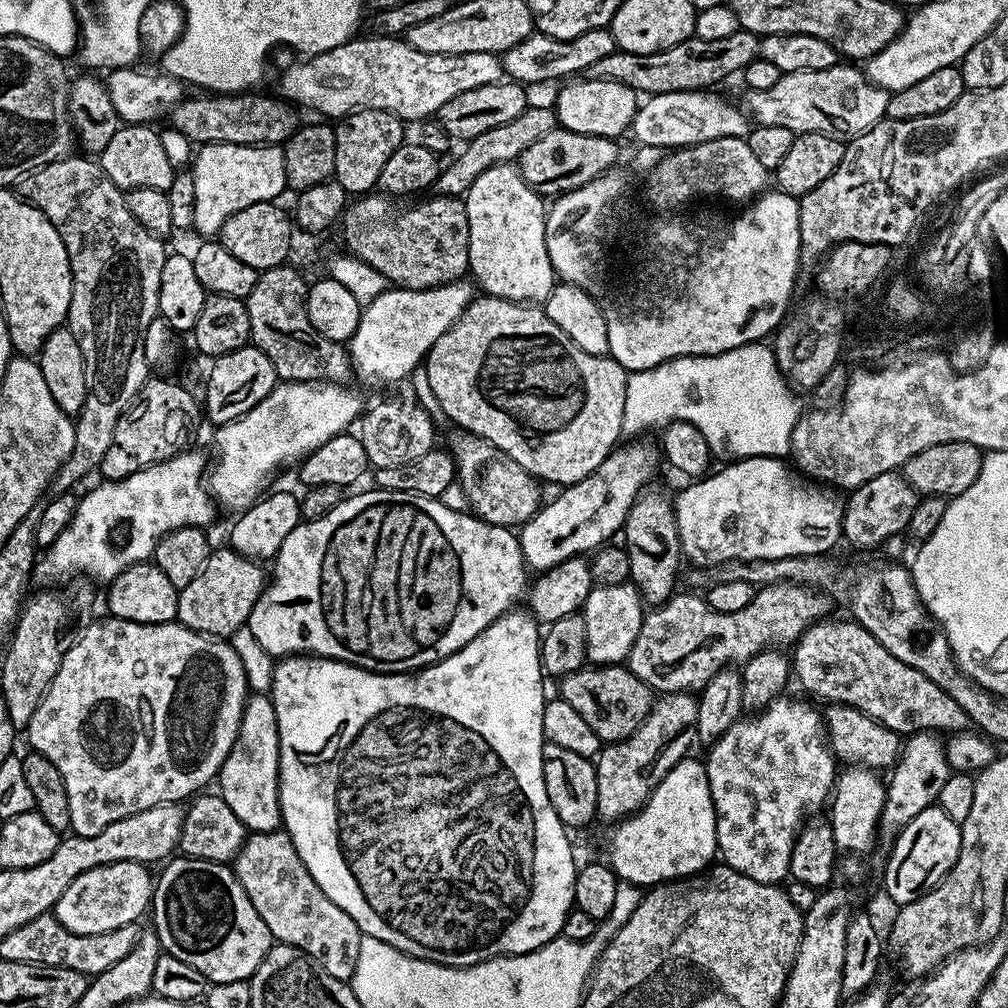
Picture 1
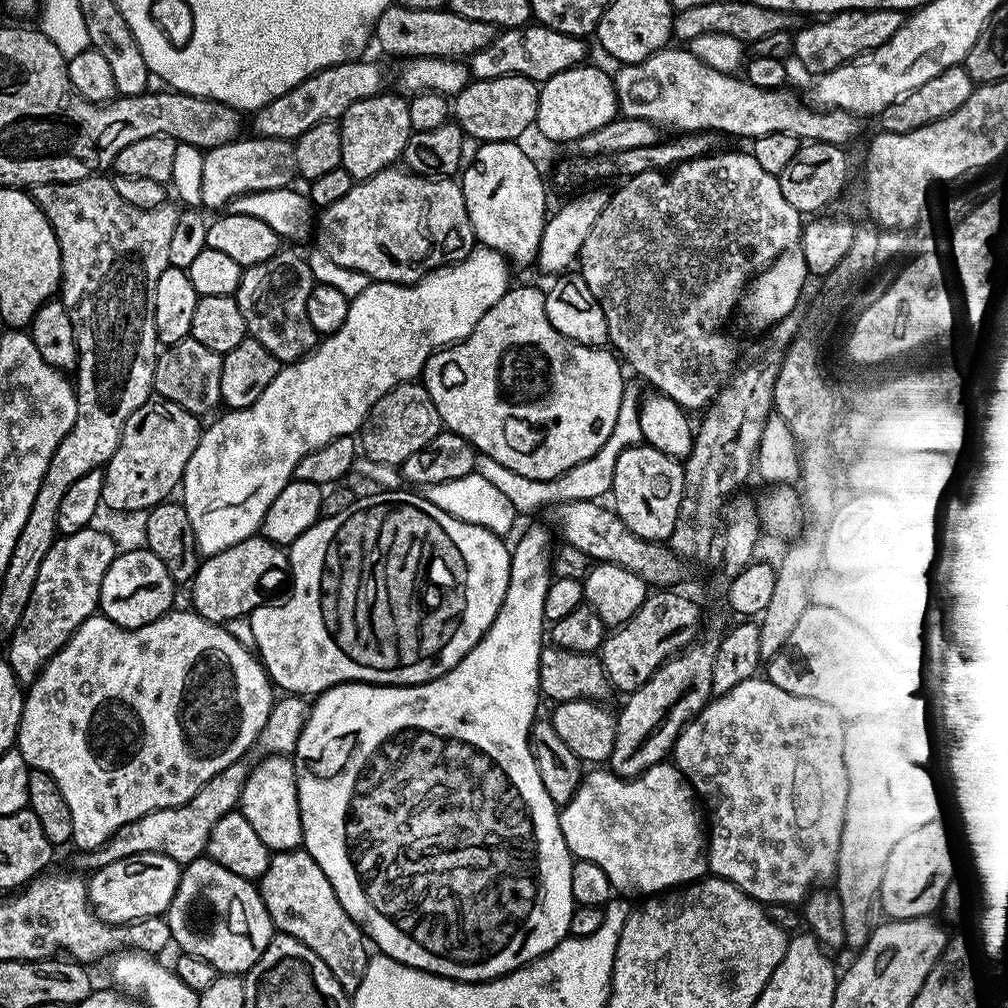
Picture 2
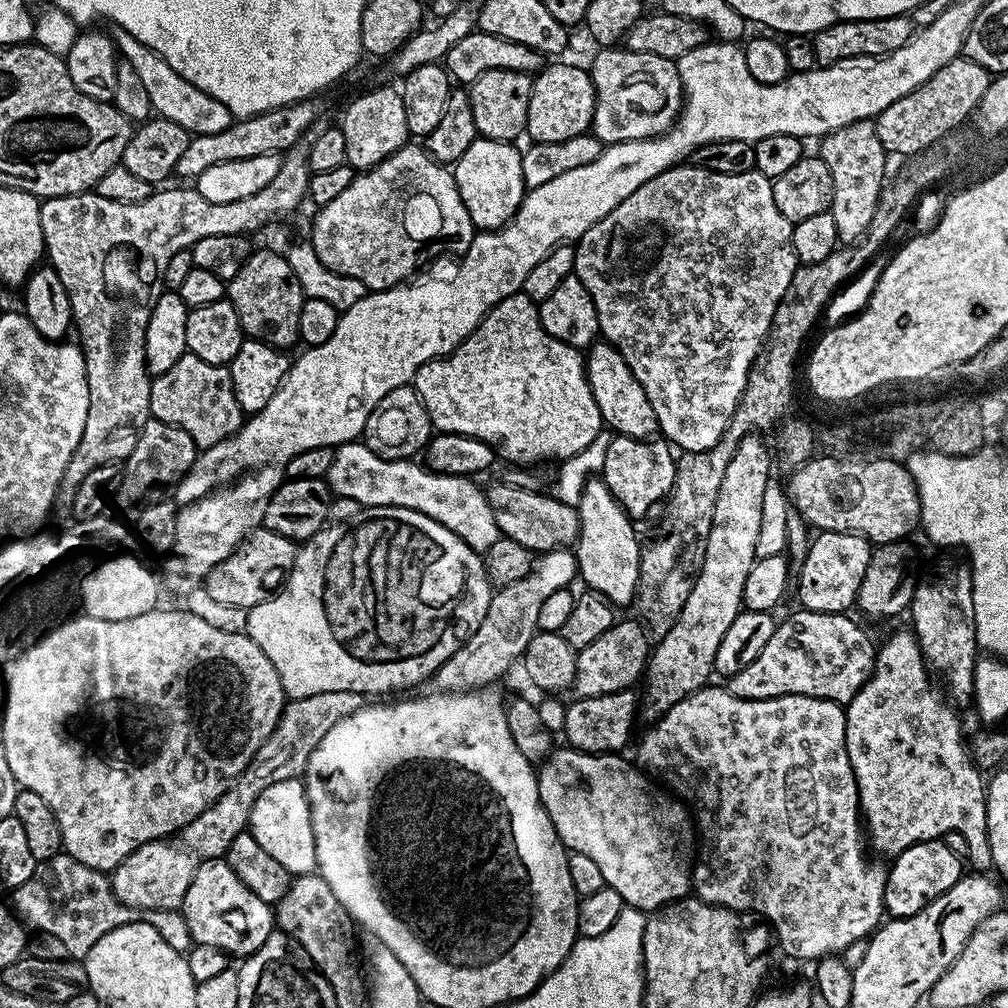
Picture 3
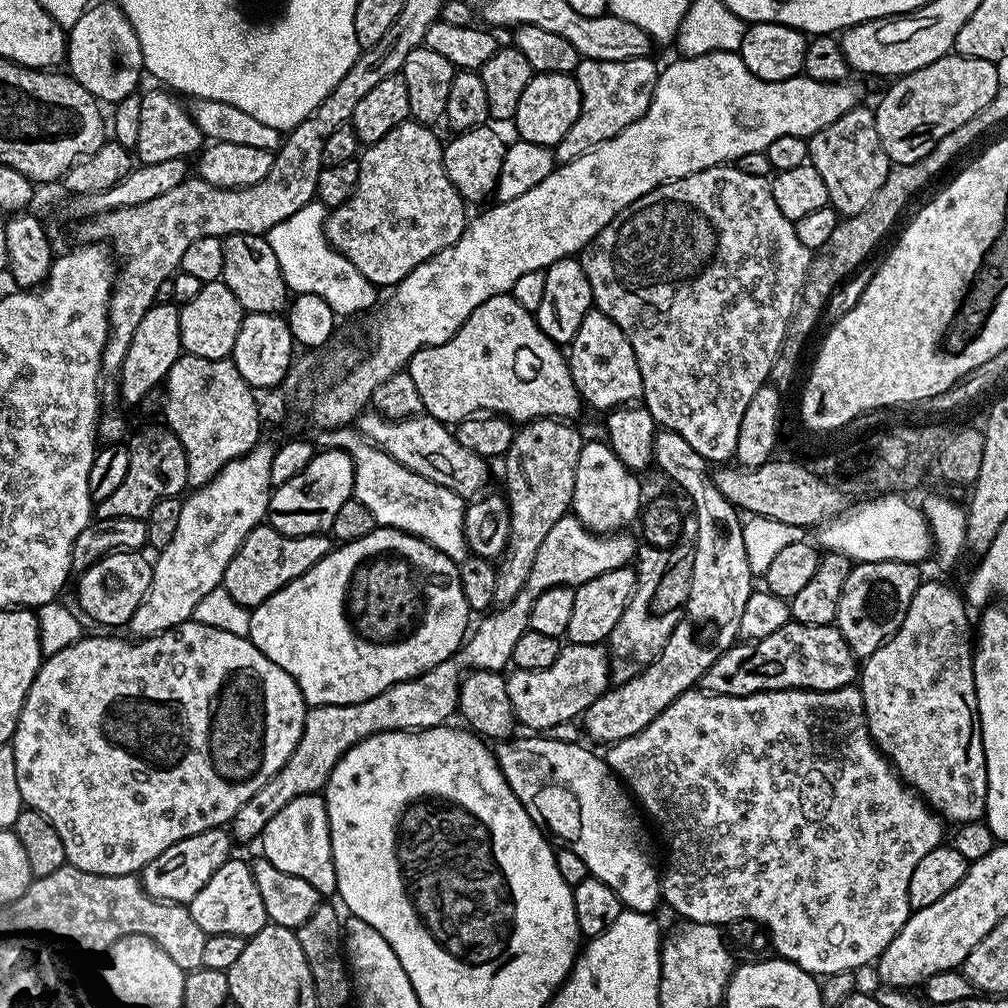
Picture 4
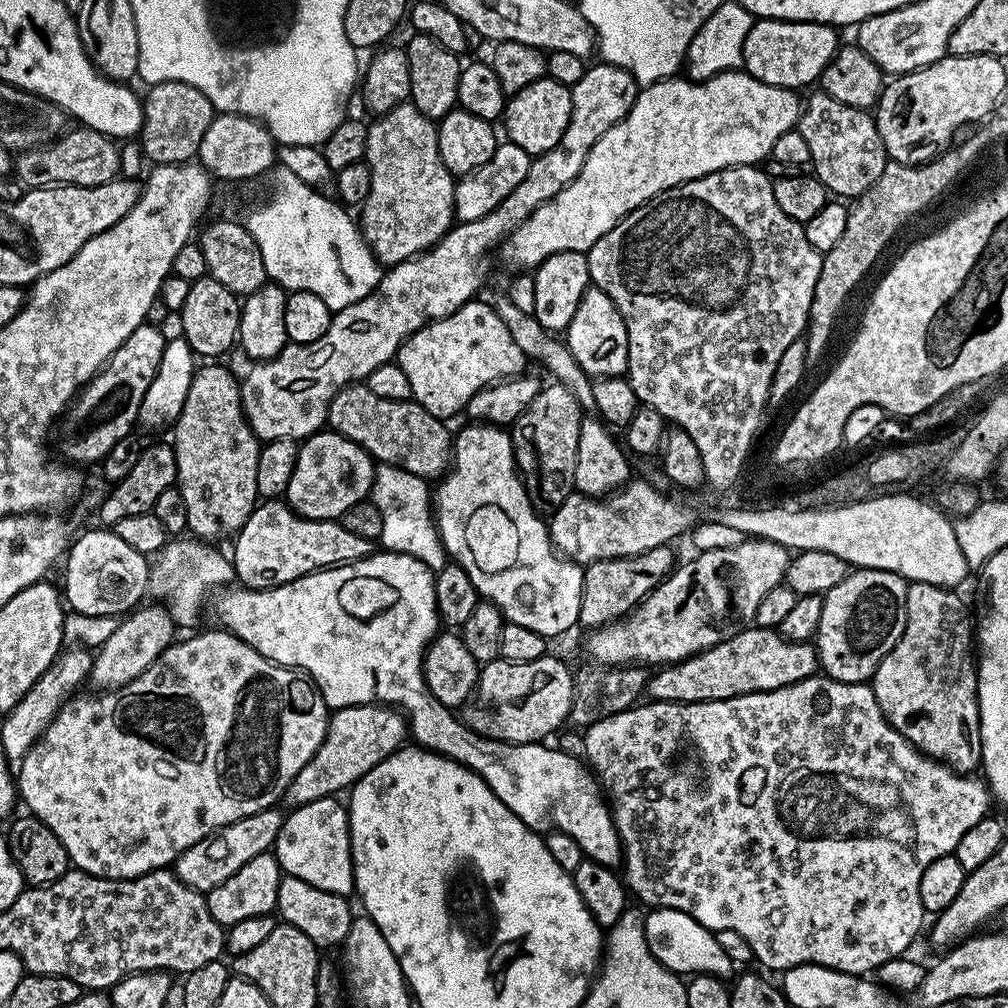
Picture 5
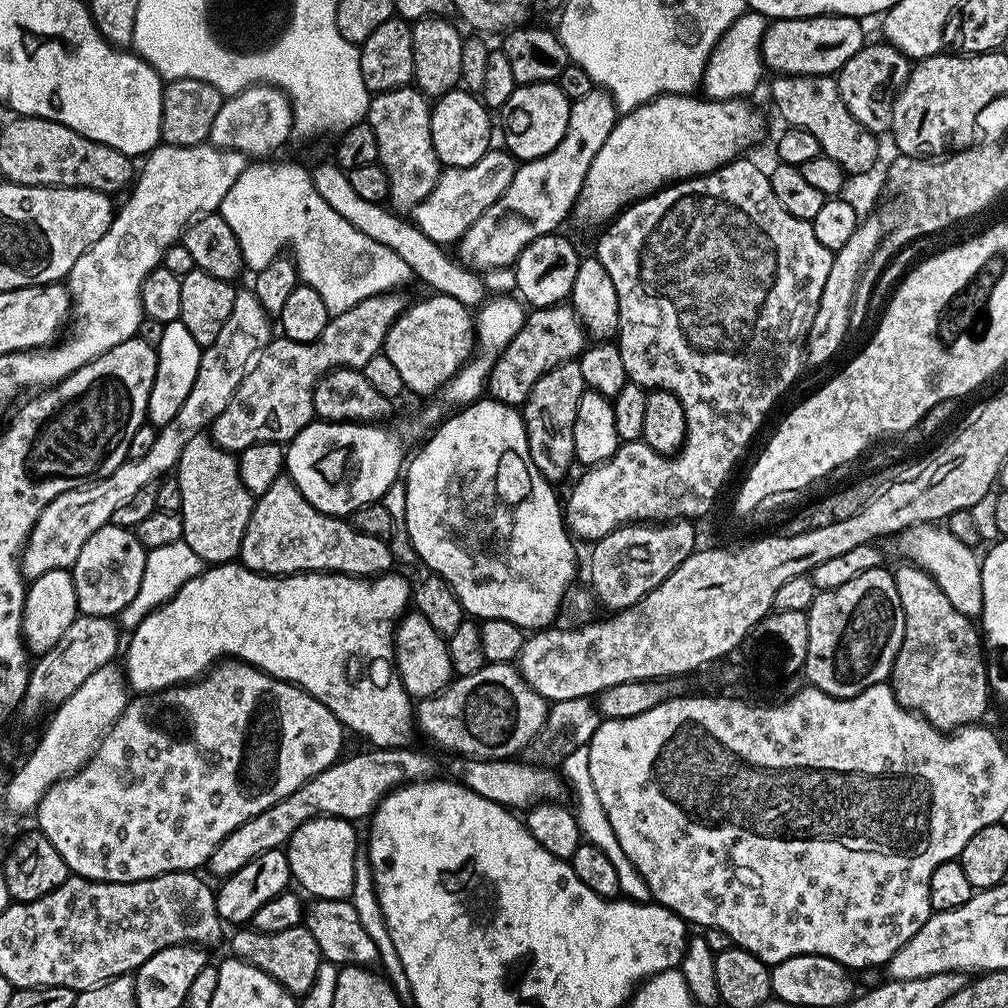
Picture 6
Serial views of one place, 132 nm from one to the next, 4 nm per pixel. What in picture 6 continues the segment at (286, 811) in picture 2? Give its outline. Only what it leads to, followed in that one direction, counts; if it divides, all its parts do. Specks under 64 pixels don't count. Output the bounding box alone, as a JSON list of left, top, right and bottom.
[286,816,358,900]

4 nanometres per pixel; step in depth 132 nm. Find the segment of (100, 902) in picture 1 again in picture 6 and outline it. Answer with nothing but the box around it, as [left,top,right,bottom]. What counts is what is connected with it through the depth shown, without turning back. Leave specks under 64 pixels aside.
[207,747,437,878]

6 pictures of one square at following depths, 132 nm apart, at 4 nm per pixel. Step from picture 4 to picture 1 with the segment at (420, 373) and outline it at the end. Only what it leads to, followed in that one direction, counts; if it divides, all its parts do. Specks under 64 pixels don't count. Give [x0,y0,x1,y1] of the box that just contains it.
[426,295,629,486]

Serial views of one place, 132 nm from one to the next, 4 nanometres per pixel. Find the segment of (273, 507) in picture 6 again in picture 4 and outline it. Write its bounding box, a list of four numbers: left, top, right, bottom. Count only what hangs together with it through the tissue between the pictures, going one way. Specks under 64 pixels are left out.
[222,526,333,610]

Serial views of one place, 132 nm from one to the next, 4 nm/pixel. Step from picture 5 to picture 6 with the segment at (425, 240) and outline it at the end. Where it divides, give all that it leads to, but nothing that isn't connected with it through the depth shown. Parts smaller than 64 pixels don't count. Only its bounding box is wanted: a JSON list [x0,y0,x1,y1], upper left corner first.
[366,86,442,210]

